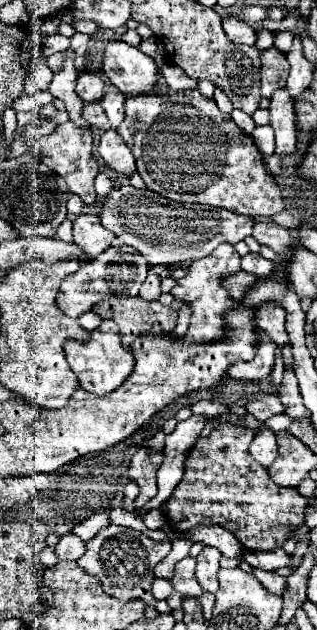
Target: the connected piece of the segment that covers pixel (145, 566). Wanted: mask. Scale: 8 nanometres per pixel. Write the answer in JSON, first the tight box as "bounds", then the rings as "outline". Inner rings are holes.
{"bounds":[78,525,170,607],"outline":[[[110,525],[106,529],[102,529],[94,539],[90,539],[86,543],[86,553],[82,555],[82,559],[78,561],[78,565],[98,577],[98,581],[102,583],[104,591],[120,601],[128,601],[128,599],[142,599],[146,601],[150,607],[154,607],[158,601],[152,597],[150,585],[154,579],[154,567],[158,561],[162,561],[166,555],[170,553],[170,541],[158,543],[150,537],[146,537],[144,533],[130,529],[130,527],[120,527],[120,525]]]}

